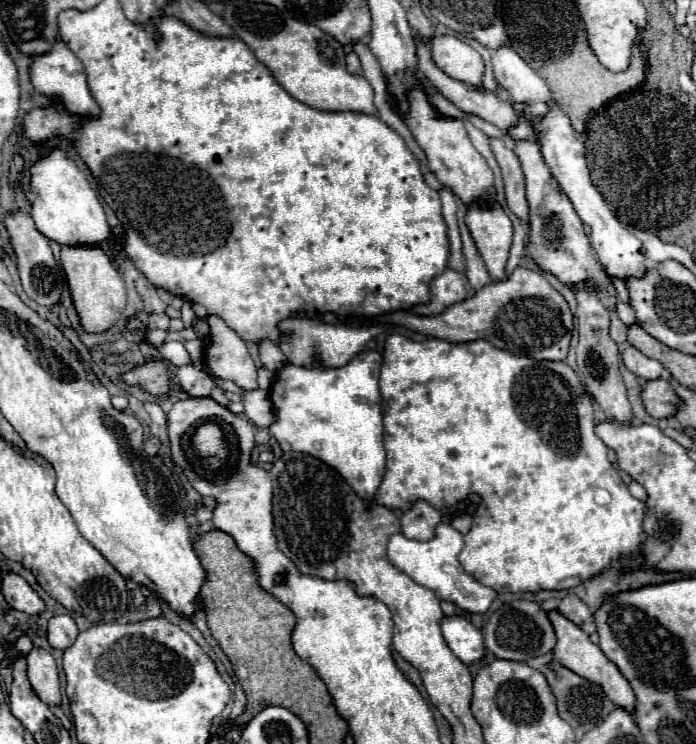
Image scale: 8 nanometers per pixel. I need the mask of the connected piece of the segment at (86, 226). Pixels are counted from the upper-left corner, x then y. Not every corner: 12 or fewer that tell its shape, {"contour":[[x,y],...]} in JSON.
{"contour":[[49,148],[25,196],[43,236],[99,242],[111,228],[87,174]]}

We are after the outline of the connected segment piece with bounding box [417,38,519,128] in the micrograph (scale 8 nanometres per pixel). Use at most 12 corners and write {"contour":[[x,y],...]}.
{"contour":[[417,40],[417,68],[465,114],[499,128],[519,122],[511,102],[447,76]]}

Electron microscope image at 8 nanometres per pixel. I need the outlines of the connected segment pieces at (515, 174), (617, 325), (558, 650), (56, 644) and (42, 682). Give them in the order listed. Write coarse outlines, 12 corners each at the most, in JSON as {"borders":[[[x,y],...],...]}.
{"borders":[[[491,140],[509,210],[529,222],[525,176],[513,150]],[[611,314],[611,338],[617,344],[627,340],[627,326]],[[557,610],[555,660],[599,684],[633,712],[635,694],[619,668]],[[53,616],[47,622],[47,640],[67,650],[79,630],[71,616]],[[33,646],[27,678],[47,704],[61,692],[53,656]]]}

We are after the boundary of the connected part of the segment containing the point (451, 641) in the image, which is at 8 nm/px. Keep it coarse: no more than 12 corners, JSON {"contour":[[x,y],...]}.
{"contour":[[463,614],[443,616],[441,630],[463,664],[483,658],[483,636]]}

